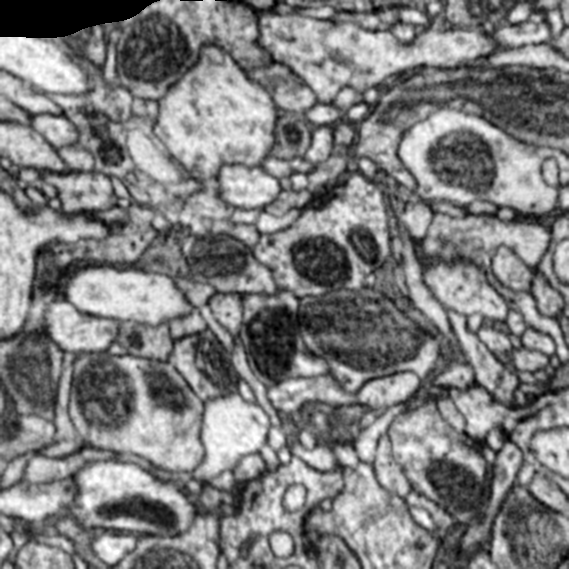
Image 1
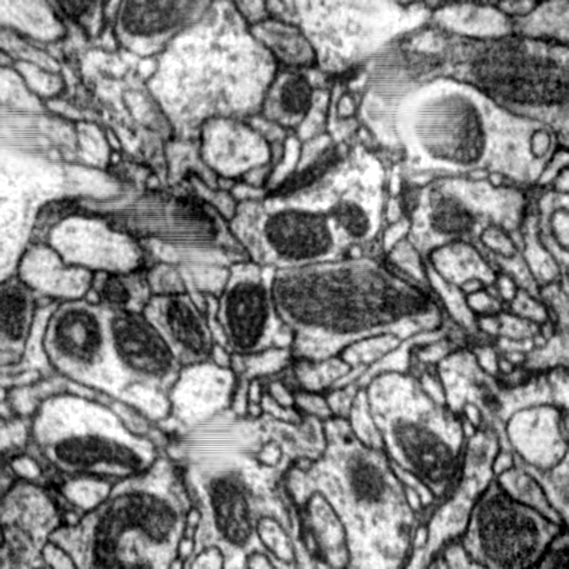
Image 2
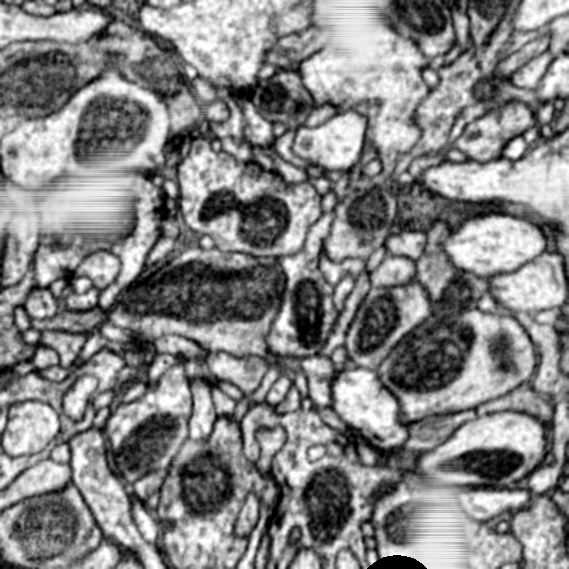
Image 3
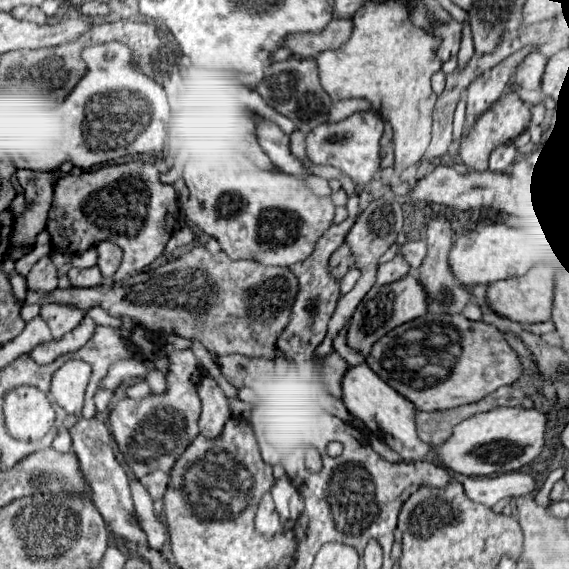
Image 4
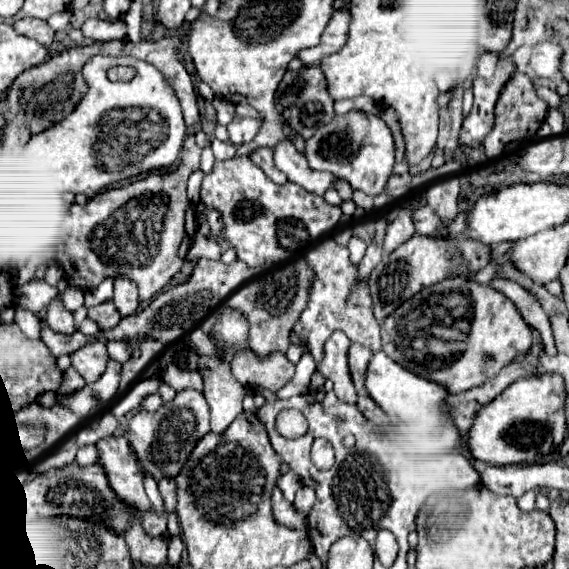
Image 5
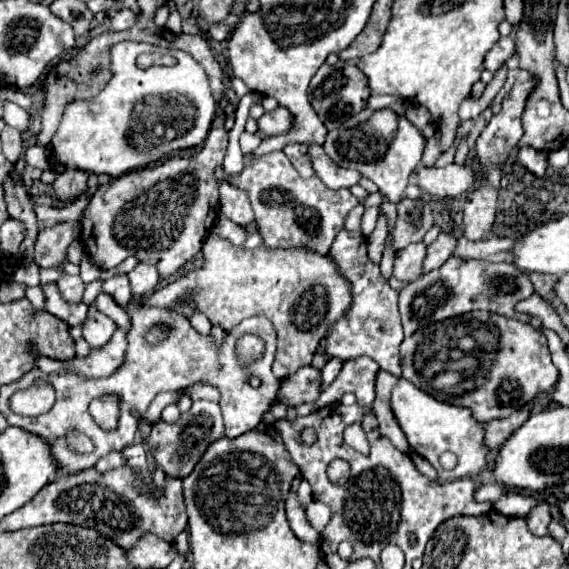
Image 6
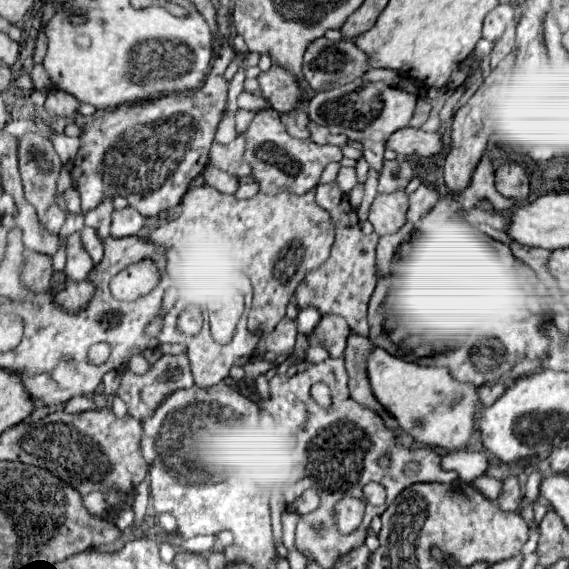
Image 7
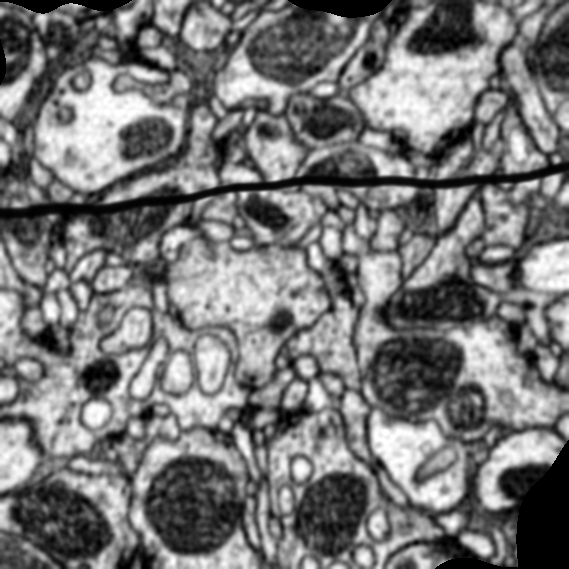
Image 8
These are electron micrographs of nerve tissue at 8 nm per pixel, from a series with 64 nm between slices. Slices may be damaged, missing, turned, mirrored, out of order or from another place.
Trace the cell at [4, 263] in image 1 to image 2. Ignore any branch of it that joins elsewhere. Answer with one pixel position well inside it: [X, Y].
[9, 184]

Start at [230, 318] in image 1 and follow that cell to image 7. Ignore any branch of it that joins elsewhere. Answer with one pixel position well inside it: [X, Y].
[357, 193]

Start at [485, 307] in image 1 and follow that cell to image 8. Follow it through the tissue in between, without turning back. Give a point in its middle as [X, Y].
[108, 280]

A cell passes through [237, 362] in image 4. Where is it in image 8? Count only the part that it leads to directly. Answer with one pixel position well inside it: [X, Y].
[269, 398]

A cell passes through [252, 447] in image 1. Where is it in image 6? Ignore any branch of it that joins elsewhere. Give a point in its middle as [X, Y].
[432, 428]

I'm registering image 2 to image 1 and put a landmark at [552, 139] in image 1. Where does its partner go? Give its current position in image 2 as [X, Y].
[541, 111]

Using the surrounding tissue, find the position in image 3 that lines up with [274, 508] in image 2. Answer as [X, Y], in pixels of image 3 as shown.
[290, 512]

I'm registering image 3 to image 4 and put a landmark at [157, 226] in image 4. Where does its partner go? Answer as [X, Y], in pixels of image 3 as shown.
[149, 230]

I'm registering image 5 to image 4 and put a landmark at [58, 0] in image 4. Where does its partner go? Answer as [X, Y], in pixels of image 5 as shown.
[62, 14]

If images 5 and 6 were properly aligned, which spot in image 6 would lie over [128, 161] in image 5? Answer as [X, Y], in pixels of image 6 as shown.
[154, 148]

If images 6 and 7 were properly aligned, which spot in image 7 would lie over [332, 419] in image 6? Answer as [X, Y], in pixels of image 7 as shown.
[299, 378]

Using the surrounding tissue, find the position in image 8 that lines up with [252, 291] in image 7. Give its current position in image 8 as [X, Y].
[241, 343]

